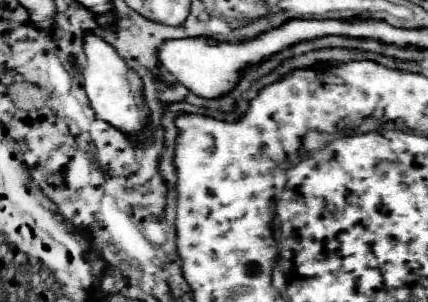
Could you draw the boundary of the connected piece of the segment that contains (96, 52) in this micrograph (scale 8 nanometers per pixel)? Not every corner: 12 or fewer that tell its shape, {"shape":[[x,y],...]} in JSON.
{"shape":[[85,31],[83,87],[95,113],[141,139],[141,77]]}

